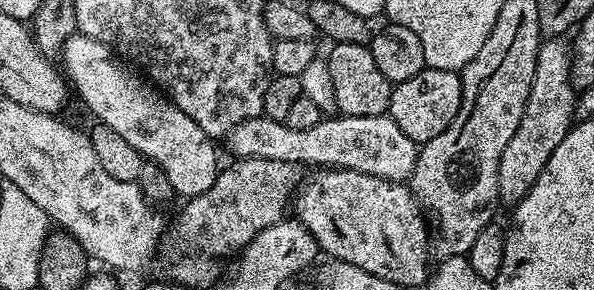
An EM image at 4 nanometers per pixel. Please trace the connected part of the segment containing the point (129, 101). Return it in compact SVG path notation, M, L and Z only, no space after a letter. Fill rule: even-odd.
M75 34L65 41L59 56L65 59L64 71L69 84L97 115L96 119L111 126L111 130L122 135L146 159L161 164L178 195L192 198L211 188L219 171L214 139L200 130L163 92L122 63L109 45Z

